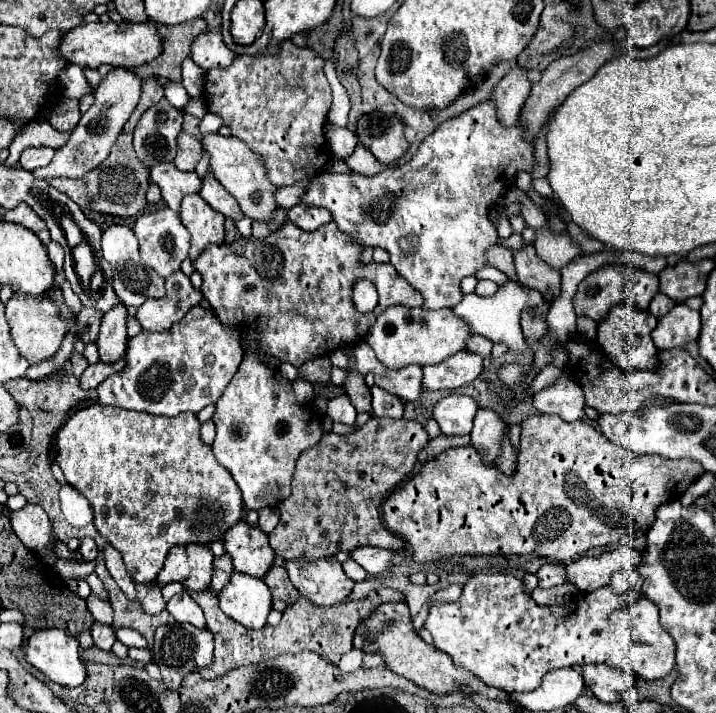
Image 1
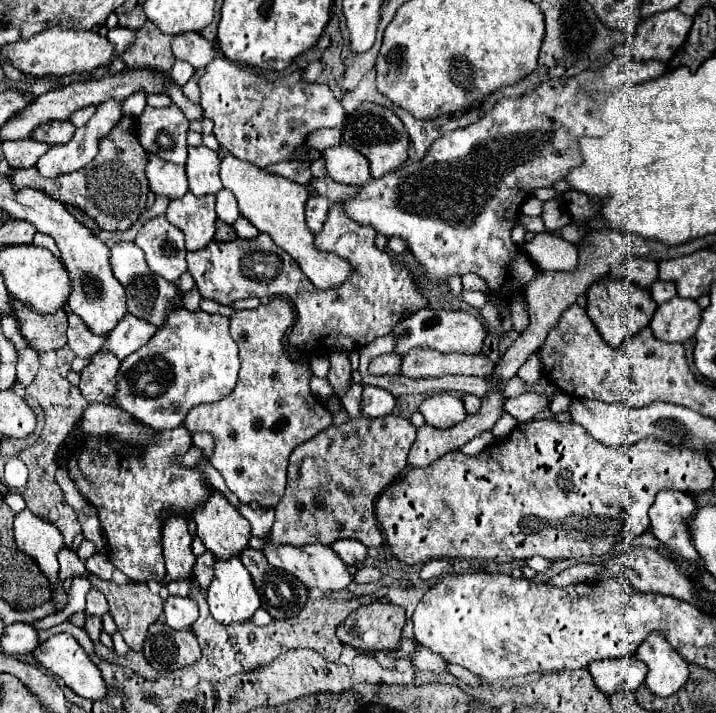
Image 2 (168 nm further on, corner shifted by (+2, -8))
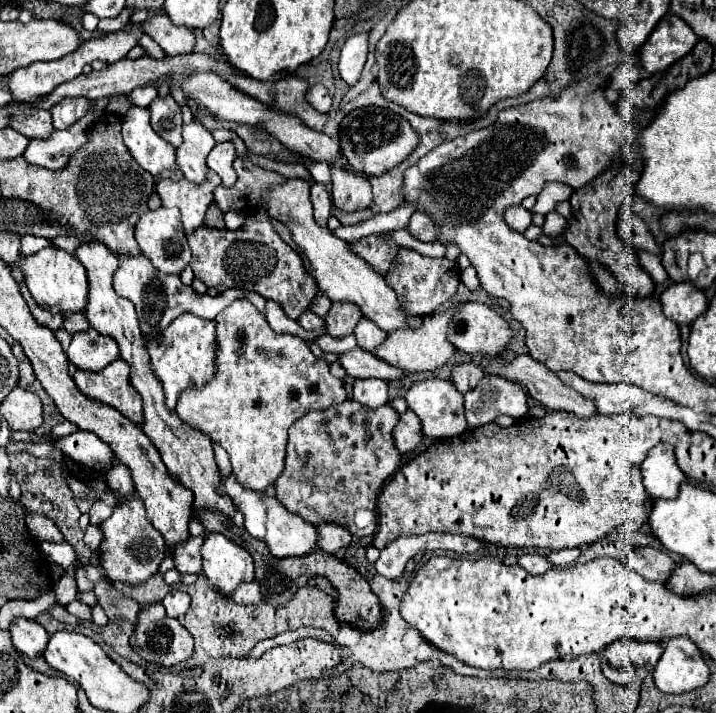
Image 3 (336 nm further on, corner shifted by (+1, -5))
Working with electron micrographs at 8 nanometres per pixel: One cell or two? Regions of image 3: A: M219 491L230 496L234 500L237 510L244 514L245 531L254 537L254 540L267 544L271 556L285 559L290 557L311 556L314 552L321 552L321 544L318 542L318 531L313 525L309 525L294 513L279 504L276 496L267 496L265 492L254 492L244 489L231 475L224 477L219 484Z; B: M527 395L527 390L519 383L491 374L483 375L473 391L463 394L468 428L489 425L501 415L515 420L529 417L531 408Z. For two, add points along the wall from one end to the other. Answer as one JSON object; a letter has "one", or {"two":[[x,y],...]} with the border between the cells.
{"A":"one","B":"one"}

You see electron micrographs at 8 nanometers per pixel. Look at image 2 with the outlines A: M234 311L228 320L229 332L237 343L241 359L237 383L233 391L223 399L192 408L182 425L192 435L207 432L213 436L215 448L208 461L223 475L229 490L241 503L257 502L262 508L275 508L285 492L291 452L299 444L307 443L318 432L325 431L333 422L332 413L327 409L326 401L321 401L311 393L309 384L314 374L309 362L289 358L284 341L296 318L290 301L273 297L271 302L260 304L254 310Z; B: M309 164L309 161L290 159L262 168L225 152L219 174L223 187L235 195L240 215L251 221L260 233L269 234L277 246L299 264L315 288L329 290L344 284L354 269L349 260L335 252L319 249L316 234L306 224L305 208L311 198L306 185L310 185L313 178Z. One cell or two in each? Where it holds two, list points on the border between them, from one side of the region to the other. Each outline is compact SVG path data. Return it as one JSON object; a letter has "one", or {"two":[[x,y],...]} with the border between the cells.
{"A":"one","B":{"two":[[263,168],[265,172],[280,174],[305,185]]}}

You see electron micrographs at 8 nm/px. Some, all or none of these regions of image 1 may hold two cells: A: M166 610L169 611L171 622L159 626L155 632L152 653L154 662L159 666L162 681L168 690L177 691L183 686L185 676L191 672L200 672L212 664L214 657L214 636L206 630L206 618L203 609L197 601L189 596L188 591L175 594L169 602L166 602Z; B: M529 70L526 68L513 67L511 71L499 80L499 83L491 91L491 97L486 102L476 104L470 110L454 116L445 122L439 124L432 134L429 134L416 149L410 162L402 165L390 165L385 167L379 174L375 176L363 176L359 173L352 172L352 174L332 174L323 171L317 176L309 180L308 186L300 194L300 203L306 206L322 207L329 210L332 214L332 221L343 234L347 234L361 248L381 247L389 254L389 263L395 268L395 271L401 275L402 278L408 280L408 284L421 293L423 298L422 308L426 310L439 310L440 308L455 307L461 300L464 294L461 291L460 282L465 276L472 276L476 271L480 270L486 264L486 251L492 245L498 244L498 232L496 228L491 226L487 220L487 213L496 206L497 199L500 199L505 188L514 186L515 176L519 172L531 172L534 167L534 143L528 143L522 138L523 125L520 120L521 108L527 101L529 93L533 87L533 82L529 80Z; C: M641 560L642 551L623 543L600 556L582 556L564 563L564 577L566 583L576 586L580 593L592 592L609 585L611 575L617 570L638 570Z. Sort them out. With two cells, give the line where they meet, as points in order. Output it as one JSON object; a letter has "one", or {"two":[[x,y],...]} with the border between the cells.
{"A":{"two":[[171,621],[191,623],[196,627],[205,629]]},"B":{"two":[[488,100],[494,106],[495,118],[500,125],[505,128],[512,127],[519,120]]},"C":"one"}

